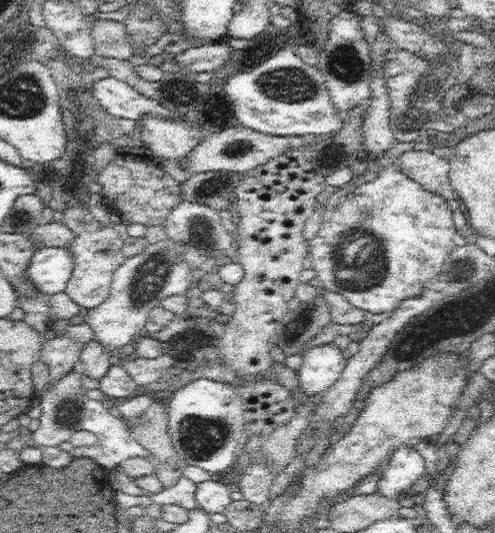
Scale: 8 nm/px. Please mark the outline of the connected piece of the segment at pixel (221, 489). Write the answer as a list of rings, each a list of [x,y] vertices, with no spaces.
[[[212,479],[197,483],[194,497],[198,507],[206,513],[222,513],[226,505],[231,502],[230,493],[233,488],[225,481],[214,481]]]

